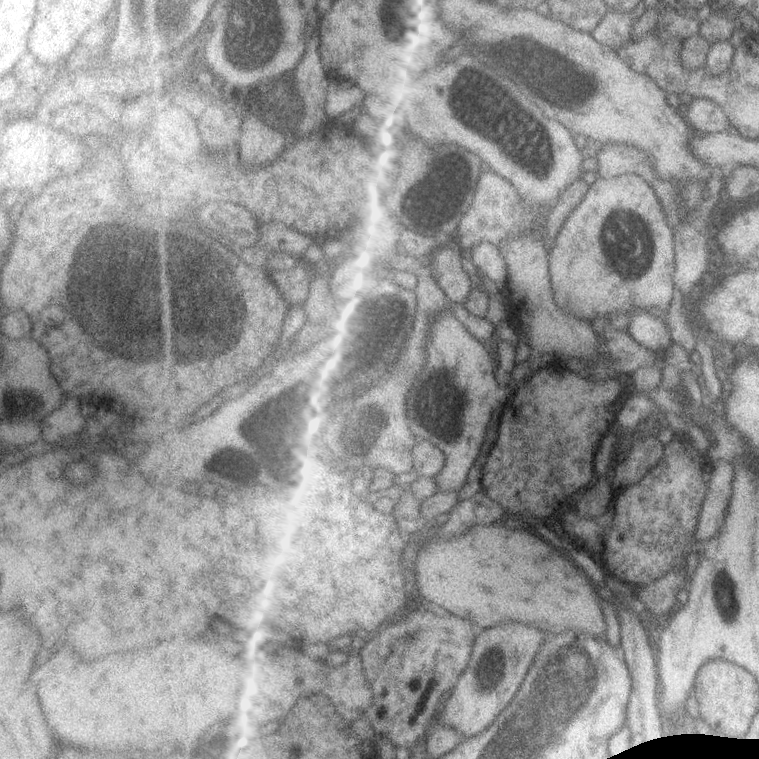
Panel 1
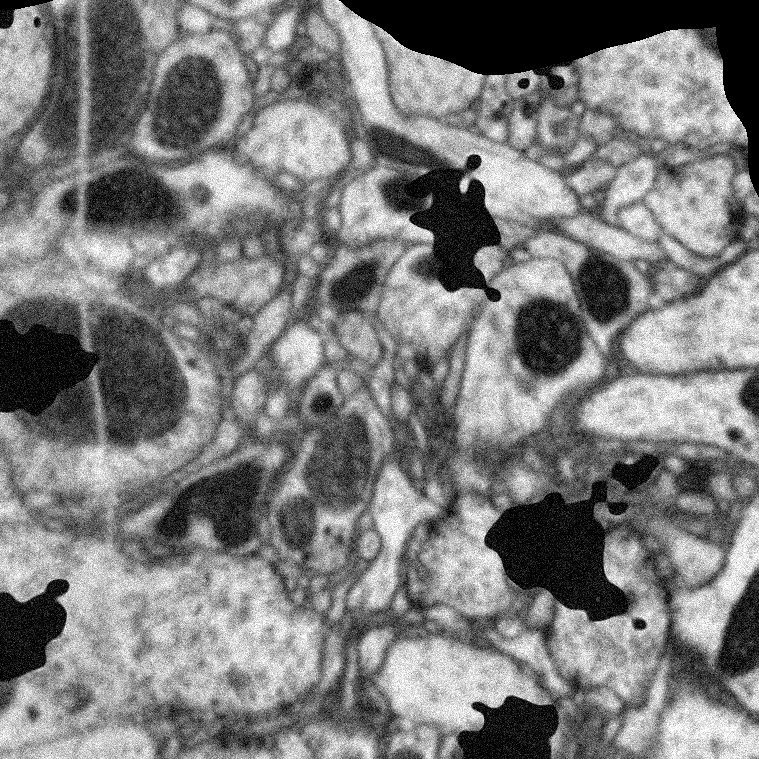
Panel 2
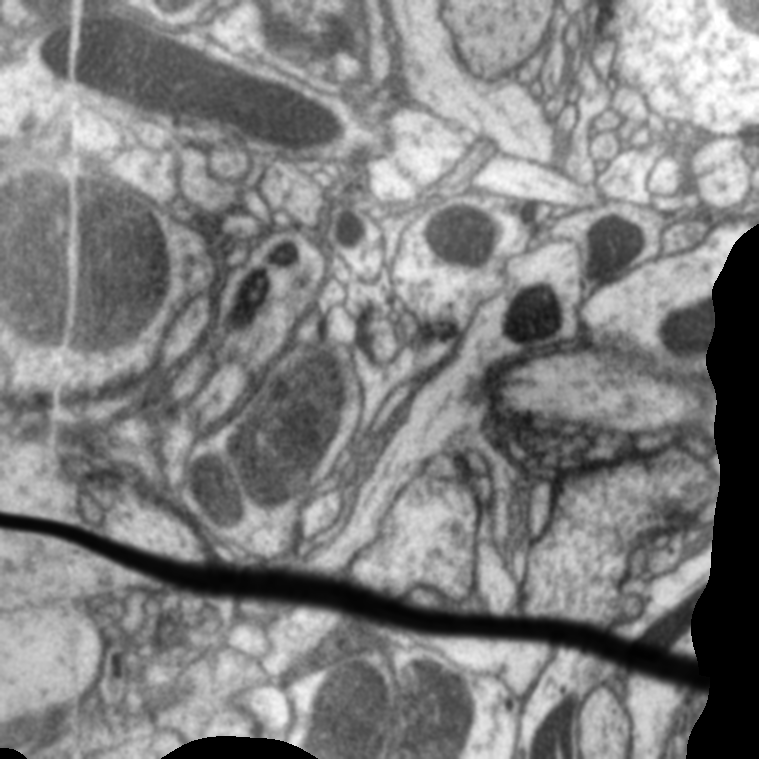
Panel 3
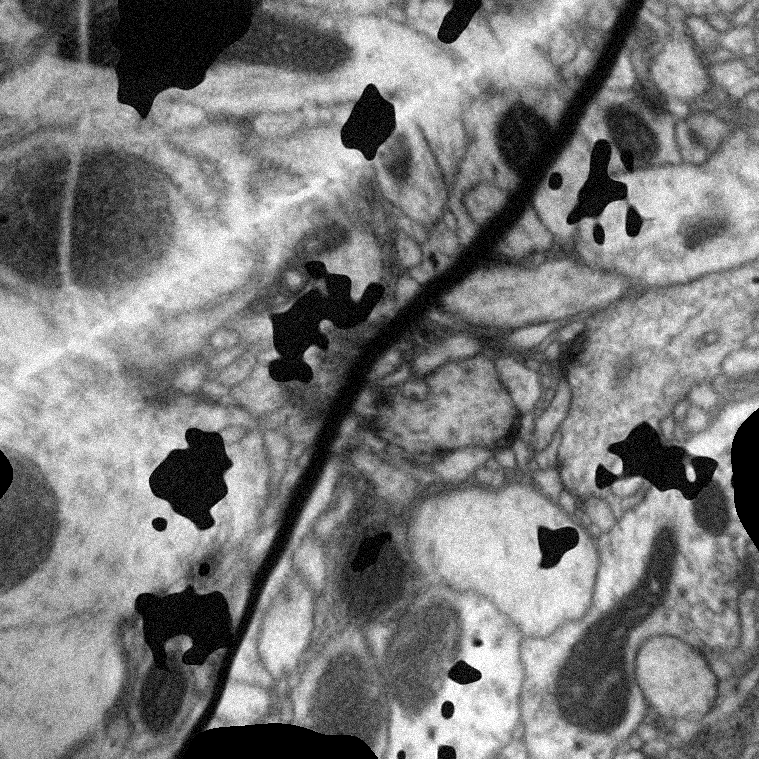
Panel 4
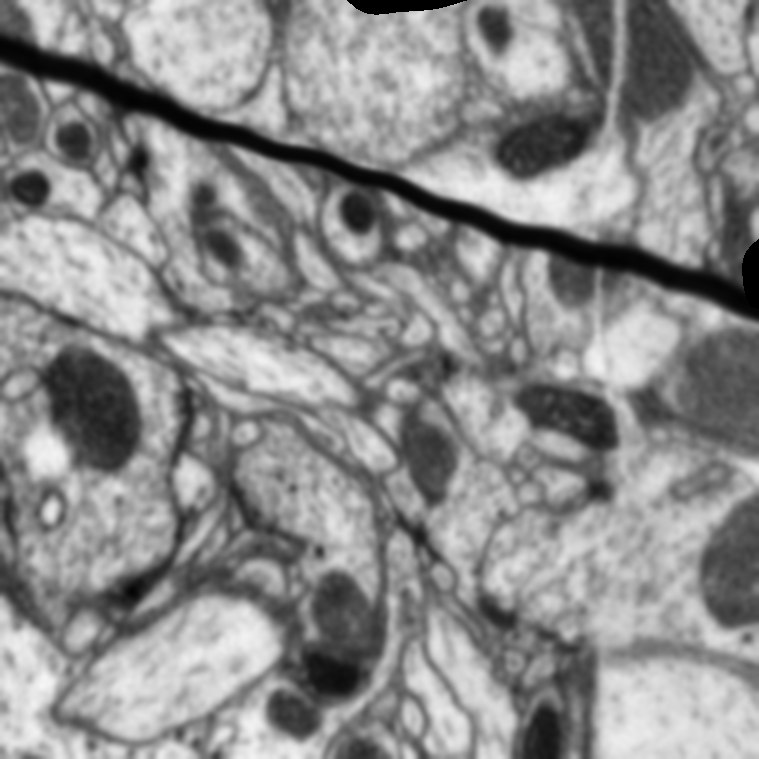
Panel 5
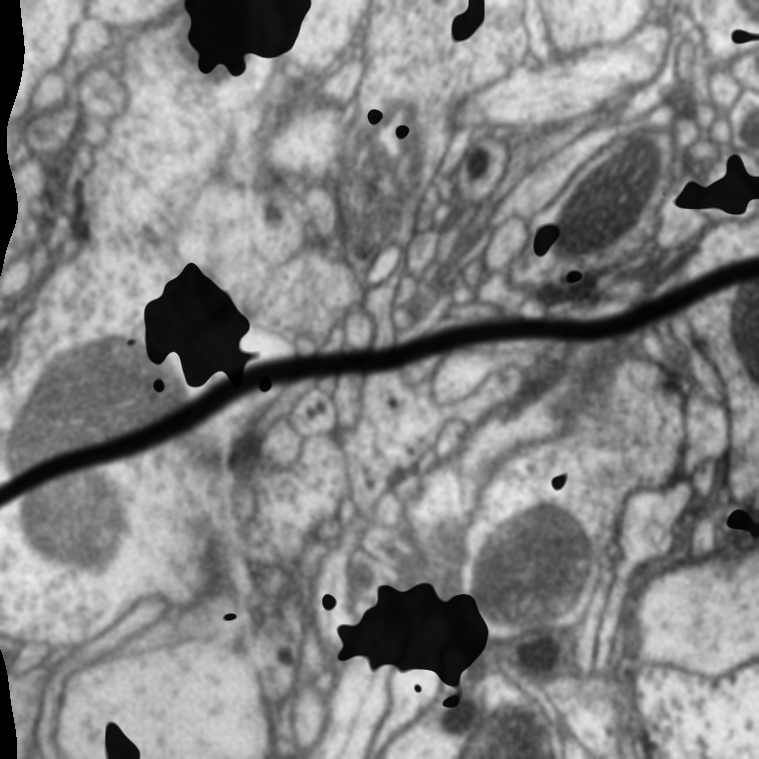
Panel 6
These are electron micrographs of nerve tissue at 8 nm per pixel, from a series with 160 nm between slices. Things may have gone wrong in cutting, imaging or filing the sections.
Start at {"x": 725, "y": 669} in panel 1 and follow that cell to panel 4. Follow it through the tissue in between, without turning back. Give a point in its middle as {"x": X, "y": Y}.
{"x": 679, "y": 679}

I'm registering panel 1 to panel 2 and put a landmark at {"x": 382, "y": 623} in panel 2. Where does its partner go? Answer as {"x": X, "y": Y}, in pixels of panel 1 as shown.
{"x": 451, "y": 533}

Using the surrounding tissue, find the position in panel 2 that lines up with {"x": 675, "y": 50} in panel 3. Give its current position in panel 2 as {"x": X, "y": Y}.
{"x": 645, "y": 87}

